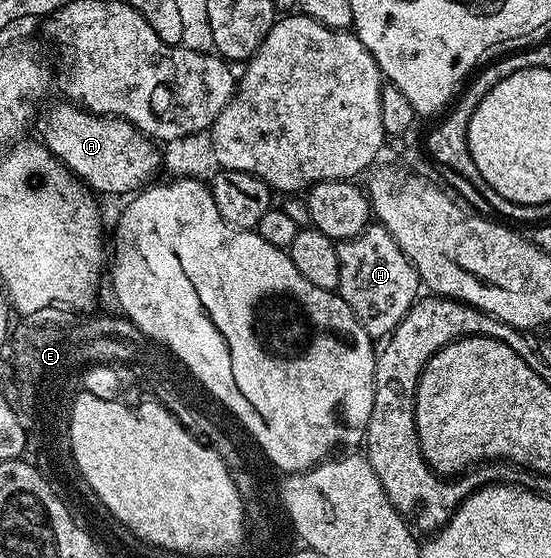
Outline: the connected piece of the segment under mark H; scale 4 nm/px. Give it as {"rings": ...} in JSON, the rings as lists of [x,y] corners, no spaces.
{"rings":[[[370,225],[361,235],[353,239],[346,239],[337,242],[338,249],[338,293],[346,305],[350,305],[350,313],[354,313],[356,323],[366,329],[366,333],[374,341],[387,340],[392,331],[406,317],[406,313],[411,309],[416,300],[421,298],[422,284],[420,275],[414,269],[414,265],[398,249],[398,241],[390,237],[390,233],[385,227]]]}

